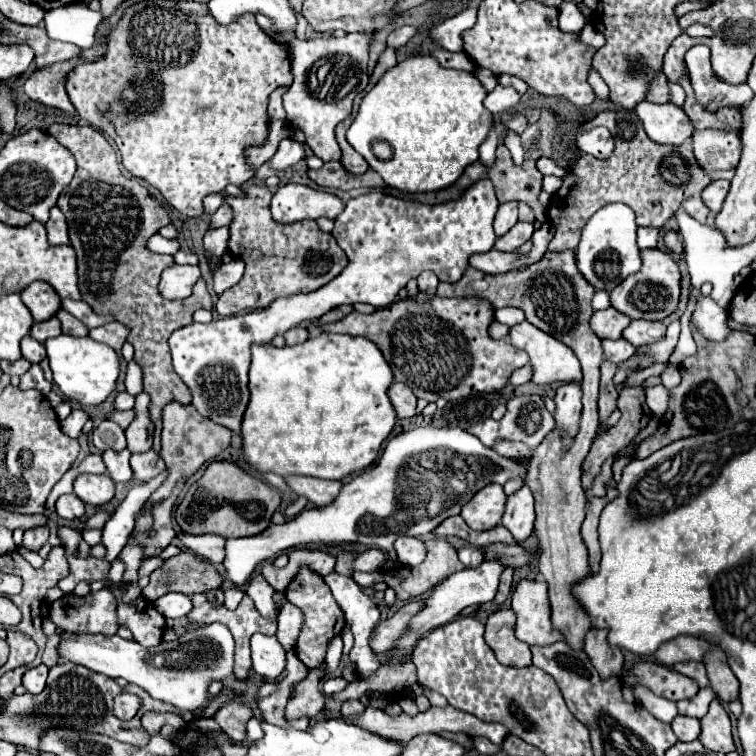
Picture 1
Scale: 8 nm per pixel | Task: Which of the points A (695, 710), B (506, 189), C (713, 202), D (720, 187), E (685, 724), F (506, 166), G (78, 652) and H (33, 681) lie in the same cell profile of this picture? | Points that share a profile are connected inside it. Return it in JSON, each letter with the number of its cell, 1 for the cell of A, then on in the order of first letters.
{"A":1,"B":2,"C":3,"D":3,"E":4,"F":2,"G":5,"H":6}

